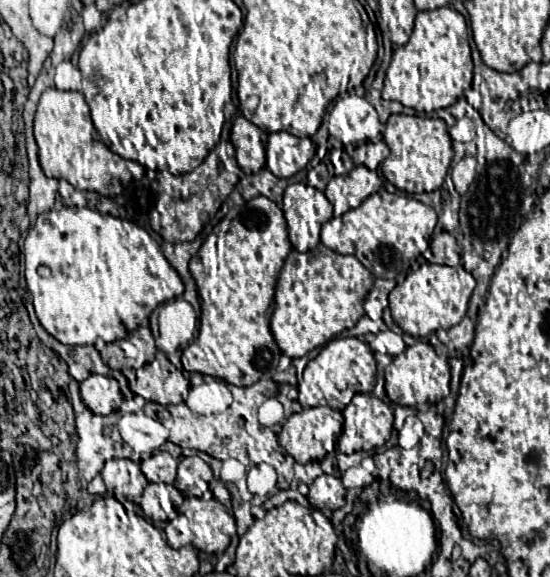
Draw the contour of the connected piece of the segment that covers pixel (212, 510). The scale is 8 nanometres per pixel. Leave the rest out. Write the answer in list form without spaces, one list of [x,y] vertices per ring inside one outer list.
[[[195,496],[185,497],[182,505],[178,507],[177,521],[169,521],[165,525],[166,539],[170,547],[180,549],[187,544],[193,544],[199,551],[205,553],[223,553],[231,537],[237,533],[235,517],[225,511],[225,507],[215,499],[203,499]]]

